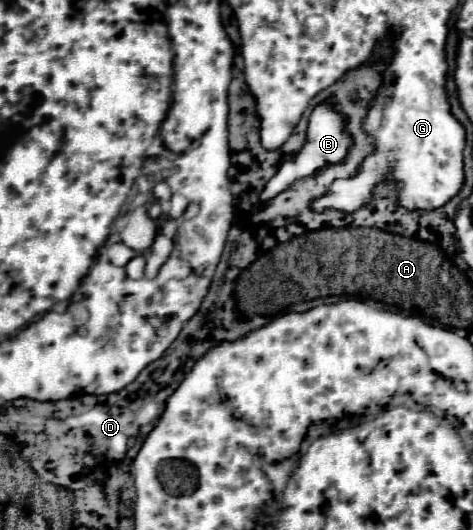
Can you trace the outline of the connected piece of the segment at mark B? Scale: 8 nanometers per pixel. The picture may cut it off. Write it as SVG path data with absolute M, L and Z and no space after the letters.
M330 97L322 103L318 103L310 115L308 121L308 129L306 129L306 141L302 145L302 149L298 153L294 153L288 161L284 161L280 165L280 169L274 173L274 177L264 185L262 193L260 193L260 209L266 207L268 201L272 201L274 197L278 197L280 193L284 193L286 189L290 189L290 185L294 185L300 179L312 177L316 173L320 173L326 165L340 165L346 163L350 149L354 145L352 135L346 131L348 125L348 117L336 109L336 99Z

